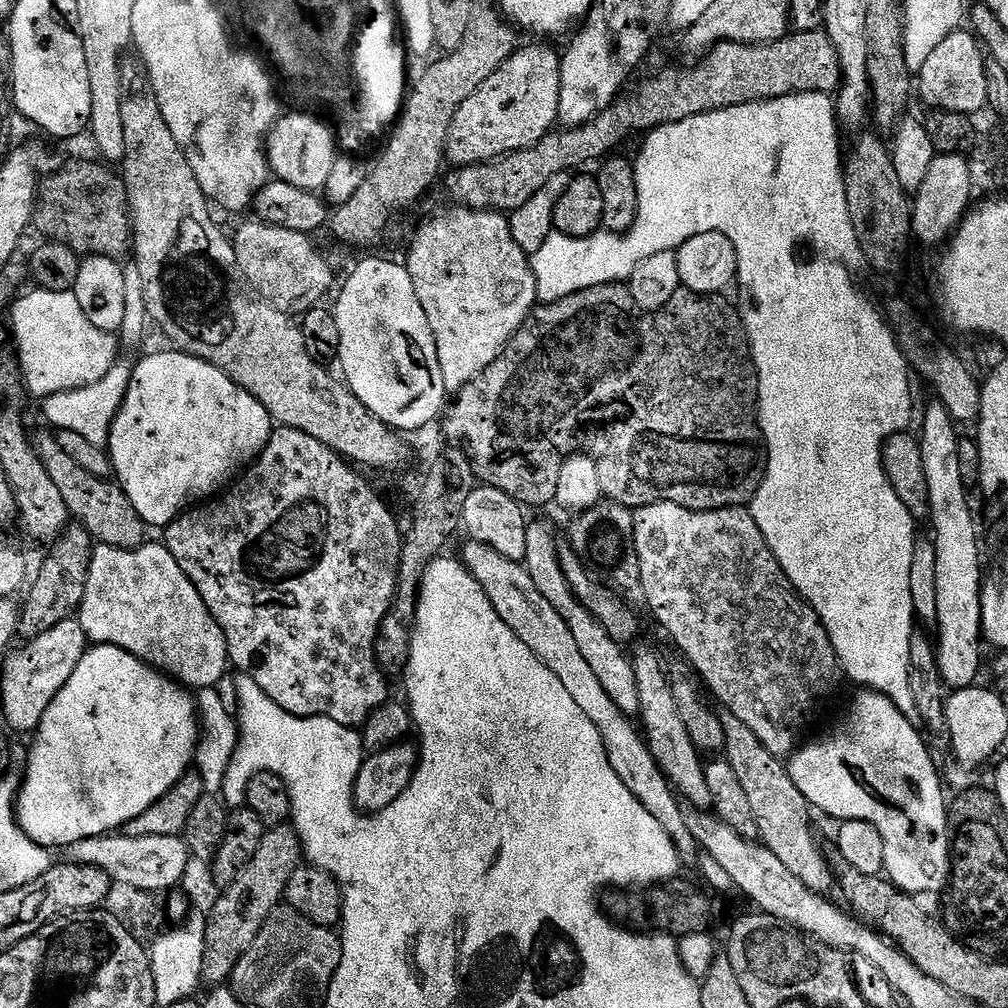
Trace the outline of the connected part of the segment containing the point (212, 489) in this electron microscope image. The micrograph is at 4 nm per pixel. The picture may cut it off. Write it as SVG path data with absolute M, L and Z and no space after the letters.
M179 350L167 351L152 352L145 360L135 361L130 386L126 390L126 398L112 423L106 449L112 460L115 483L119 484L120 489L126 494L126 498L130 498L130 502L134 502L134 510L138 510L138 514L144 519L145 525L152 527L153 524L157 530L167 528L181 512L186 512L189 508L199 505L201 502L207 502L217 494L223 493L241 475L242 470L247 469L256 457L263 452L274 431L272 415L264 409L262 402L258 402L253 396L246 394L246 390L242 390L233 380L226 378L226 374L222 374L222 370L210 366L204 360L188 356L185 352Z

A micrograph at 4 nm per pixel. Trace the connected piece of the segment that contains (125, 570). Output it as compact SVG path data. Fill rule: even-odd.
M145 542L140 548L122 550L97 543L92 549L92 561L86 578L86 594L80 603L78 619L82 630L93 645L118 646L143 664L150 664L157 672L172 677L189 690L214 688L221 682L224 671L229 671L230 661L226 638L218 622L210 614L198 590L182 574L182 566L174 562L174 554L163 543Z

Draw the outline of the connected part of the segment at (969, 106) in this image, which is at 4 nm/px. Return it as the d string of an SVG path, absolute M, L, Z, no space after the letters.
M957 30L946 38L930 54L926 66L918 74L918 96L929 104L929 109L942 112L960 112L972 116L985 111L986 98L986 59L985 49L979 40L968 30Z

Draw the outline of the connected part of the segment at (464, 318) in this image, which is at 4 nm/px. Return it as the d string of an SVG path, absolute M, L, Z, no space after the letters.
M452 206L445 212L440 212L437 216L432 216L416 232L416 237L412 240L412 245L408 248L408 260L406 267L410 278L414 282L414 294L418 294L418 302L422 302L422 310L426 310L426 318L430 318L430 330L434 330L434 342L438 350L438 366L442 366L442 382L445 393L455 394L461 392L470 381L478 378L498 358L498 354L510 342L510 338L524 324L525 318L531 314L532 309L537 307L536 299L536 279L532 273L532 262L529 253L514 242L512 226L507 215L499 212L478 212L475 208L467 206Z

